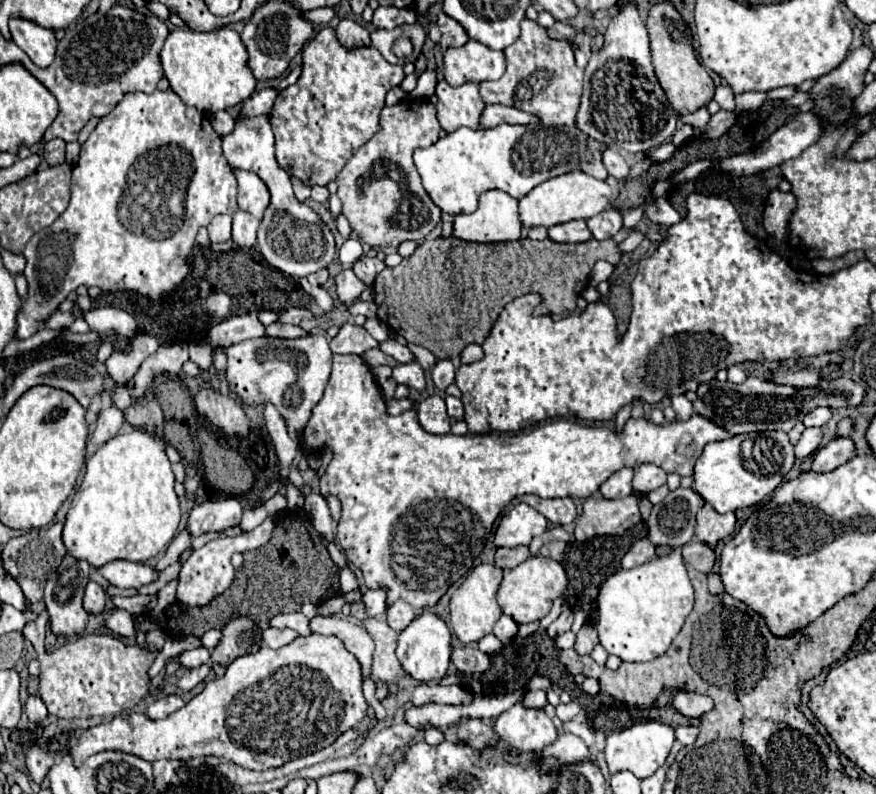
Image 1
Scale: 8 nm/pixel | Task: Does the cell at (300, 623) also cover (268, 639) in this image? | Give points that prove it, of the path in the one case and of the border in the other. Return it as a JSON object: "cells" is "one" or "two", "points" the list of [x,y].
{"cells":"two","points":[[270,626],[279,629],[294,629],[298,633],[298,636]]}

